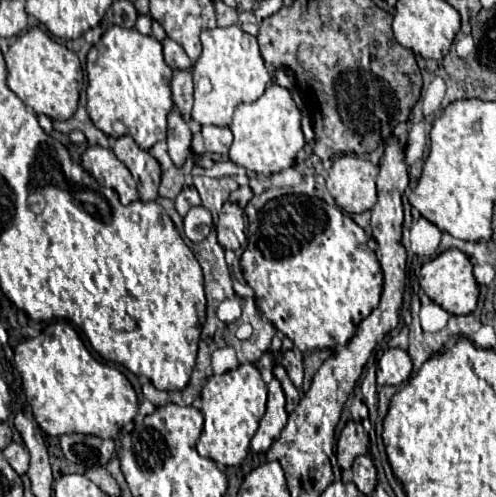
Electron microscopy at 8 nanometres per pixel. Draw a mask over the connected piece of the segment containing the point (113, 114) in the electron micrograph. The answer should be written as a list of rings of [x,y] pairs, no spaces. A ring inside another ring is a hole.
[[[113,25],[87,53],[87,113],[103,133],[131,135],[141,149],[151,149],[167,133],[167,115],[173,109],[171,77],[173,69],[165,63],[163,45],[155,37]],[[115,123],[123,125],[123,133],[113,129]]]

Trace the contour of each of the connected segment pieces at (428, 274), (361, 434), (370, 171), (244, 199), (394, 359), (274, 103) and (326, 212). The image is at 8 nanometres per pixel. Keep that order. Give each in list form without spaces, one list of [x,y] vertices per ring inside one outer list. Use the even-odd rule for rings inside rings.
[[[451,247],[447,251],[443,251],[441,255],[437,255],[435,259],[427,261],[421,267],[421,275],[419,275],[419,285],[421,289],[435,301],[439,303],[445,311],[449,311],[451,315],[469,315],[471,311],[475,311],[477,307],[477,297],[479,297],[479,285],[473,277],[473,265],[469,261],[469,257],[465,253],[461,253],[459,249]]]
[[[349,421],[345,425],[345,429],[341,431],[341,435],[337,438],[336,442],[336,458],[339,467],[343,471],[351,469],[351,463],[357,455],[365,455],[367,453],[367,445],[369,445],[369,437],[363,429],[361,423]]]
[[[343,155],[333,161],[327,173],[327,189],[335,203],[347,213],[369,211],[377,201],[375,181],[379,167],[357,155]]]
[[[243,185],[243,187],[239,187],[237,191],[233,191],[231,193],[231,201],[233,203],[237,203],[239,207],[245,207],[247,203],[249,203],[249,199],[253,197],[253,191],[251,191],[251,187],[249,185]]]
[[[387,349],[377,363],[379,385],[401,385],[411,375],[411,359],[403,349]]]
[[[271,83],[265,93],[251,105],[239,105],[233,115],[231,131],[235,135],[229,149],[229,159],[245,169],[269,175],[279,173],[295,163],[297,153],[303,149],[305,139],[301,131],[301,111],[295,105],[289,89]]]
[[[281,195],[277,199],[267,201],[257,211],[257,215],[249,221],[247,247],[241,255],[241,269],[243,269],[243,277],[245,277],[247,285],[255,291],[255,303],[257,303],[259,311],[275,325],[275,329],[283,331],[295,343],[295,347],[299,351],[321,351],[321,349],[331,349],[335,345],[347,345],[347,341],[353,337],[357,325],[377,307],[381,289],[383,289],[383,271],[381,271],[381,265],[379,265],[375,253],[367,247],[365,231],[347,213],[343,213],[337,205],[327,205],[323,199],[317,199],[317,197],[315,197],[315,203],[295,203],[295,195]]]

